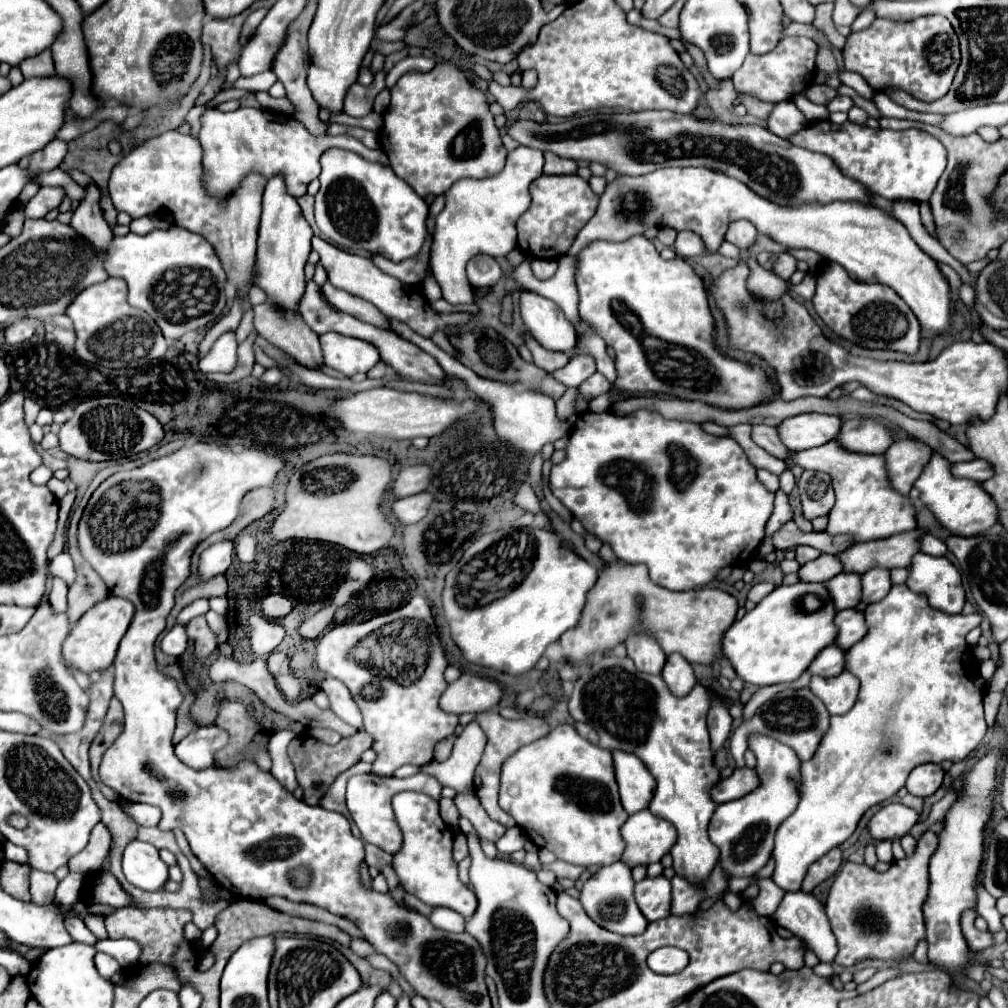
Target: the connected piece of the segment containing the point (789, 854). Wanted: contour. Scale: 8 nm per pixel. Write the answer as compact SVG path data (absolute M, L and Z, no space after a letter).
M906 584L892 586L888 596L876 604L870 604L864 614L868 634L846 652L846 670L860 680L858 700L844 716L830 718L830 730L824 734L824 744L818 746L814 758L802 762L798 808L780 824L776 832L776 844L772 850L776 868L772 880L788 892L800 890L810 864L848 840L862 814L868 808L892 798L906 784L912 768L924 762L960 762L972 750L976 750L986 734L982 706L982 690L986 682L976 682L980 678L978 662L974 660L972 672L972 666L968 664L970 650L966 644L966 634L982 622L980 614L964 616L934 610L924 594L912 592Z

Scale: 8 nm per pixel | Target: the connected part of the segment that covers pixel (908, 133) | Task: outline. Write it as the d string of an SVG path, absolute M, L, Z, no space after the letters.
M824 120L808 124L808 128L792 136L790 142L800 148L830 156L842 170L842 174L888 200L930 200L932 190L936 188L936 182L946 168L944 144L922 130L872 130L868 126L858 126L852 122L836 126Z

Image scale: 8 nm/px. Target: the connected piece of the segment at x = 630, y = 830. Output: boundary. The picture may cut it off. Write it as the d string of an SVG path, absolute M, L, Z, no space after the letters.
M642 810L626 820L622 838L626 840L626 850L622 854L624 864L630 868L650 866L670 852L676 842L676 828L662 818L652 816L650 810Z

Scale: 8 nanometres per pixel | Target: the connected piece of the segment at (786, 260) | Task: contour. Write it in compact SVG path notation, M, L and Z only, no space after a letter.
M782 252L774 262L774 274L784 280L790 280L790 276L796 272L796 262L798 260L790 252Z

